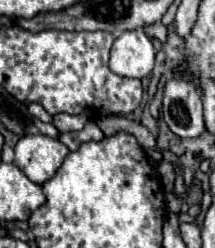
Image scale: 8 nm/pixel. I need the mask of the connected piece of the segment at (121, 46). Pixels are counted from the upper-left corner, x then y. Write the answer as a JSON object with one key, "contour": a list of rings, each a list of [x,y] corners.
{"contour":[[[125,31],[121,33],[111,47],[109,67],[121,77],[143,79],[151,73],[155,65],[155,47],[147,33],[143,31]]]}

